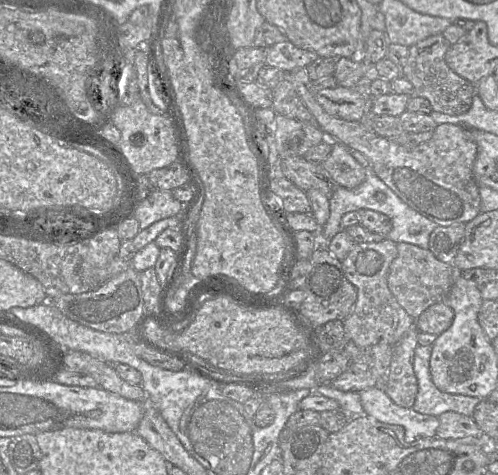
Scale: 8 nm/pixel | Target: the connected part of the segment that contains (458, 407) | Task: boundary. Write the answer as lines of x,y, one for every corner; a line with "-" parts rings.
418,345
414,351
413,371
418,382
418,391
412,409
418,413
439,417
444,412
457,412
472,417
475,406
481,399
477,397
449,394
440,391
433,383
430,375
429,362
432,352
432,345

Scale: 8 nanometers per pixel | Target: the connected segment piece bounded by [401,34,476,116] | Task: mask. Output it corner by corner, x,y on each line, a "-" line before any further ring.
437,34
410,46
401,74
413,85
414,96
428,100
432,111
456,116
470,109
476,91
474,84
446,64
445,53
450,45
442,34

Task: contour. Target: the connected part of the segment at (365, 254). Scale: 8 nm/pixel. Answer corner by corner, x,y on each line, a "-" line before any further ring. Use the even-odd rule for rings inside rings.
384,238
380,242
356,243
342,260
344,273
357,290
355,305
342,322
348,340
360,349
380,341
394,346
414,326
415,319
400,306
387,284
388,271
397,253
397,243

